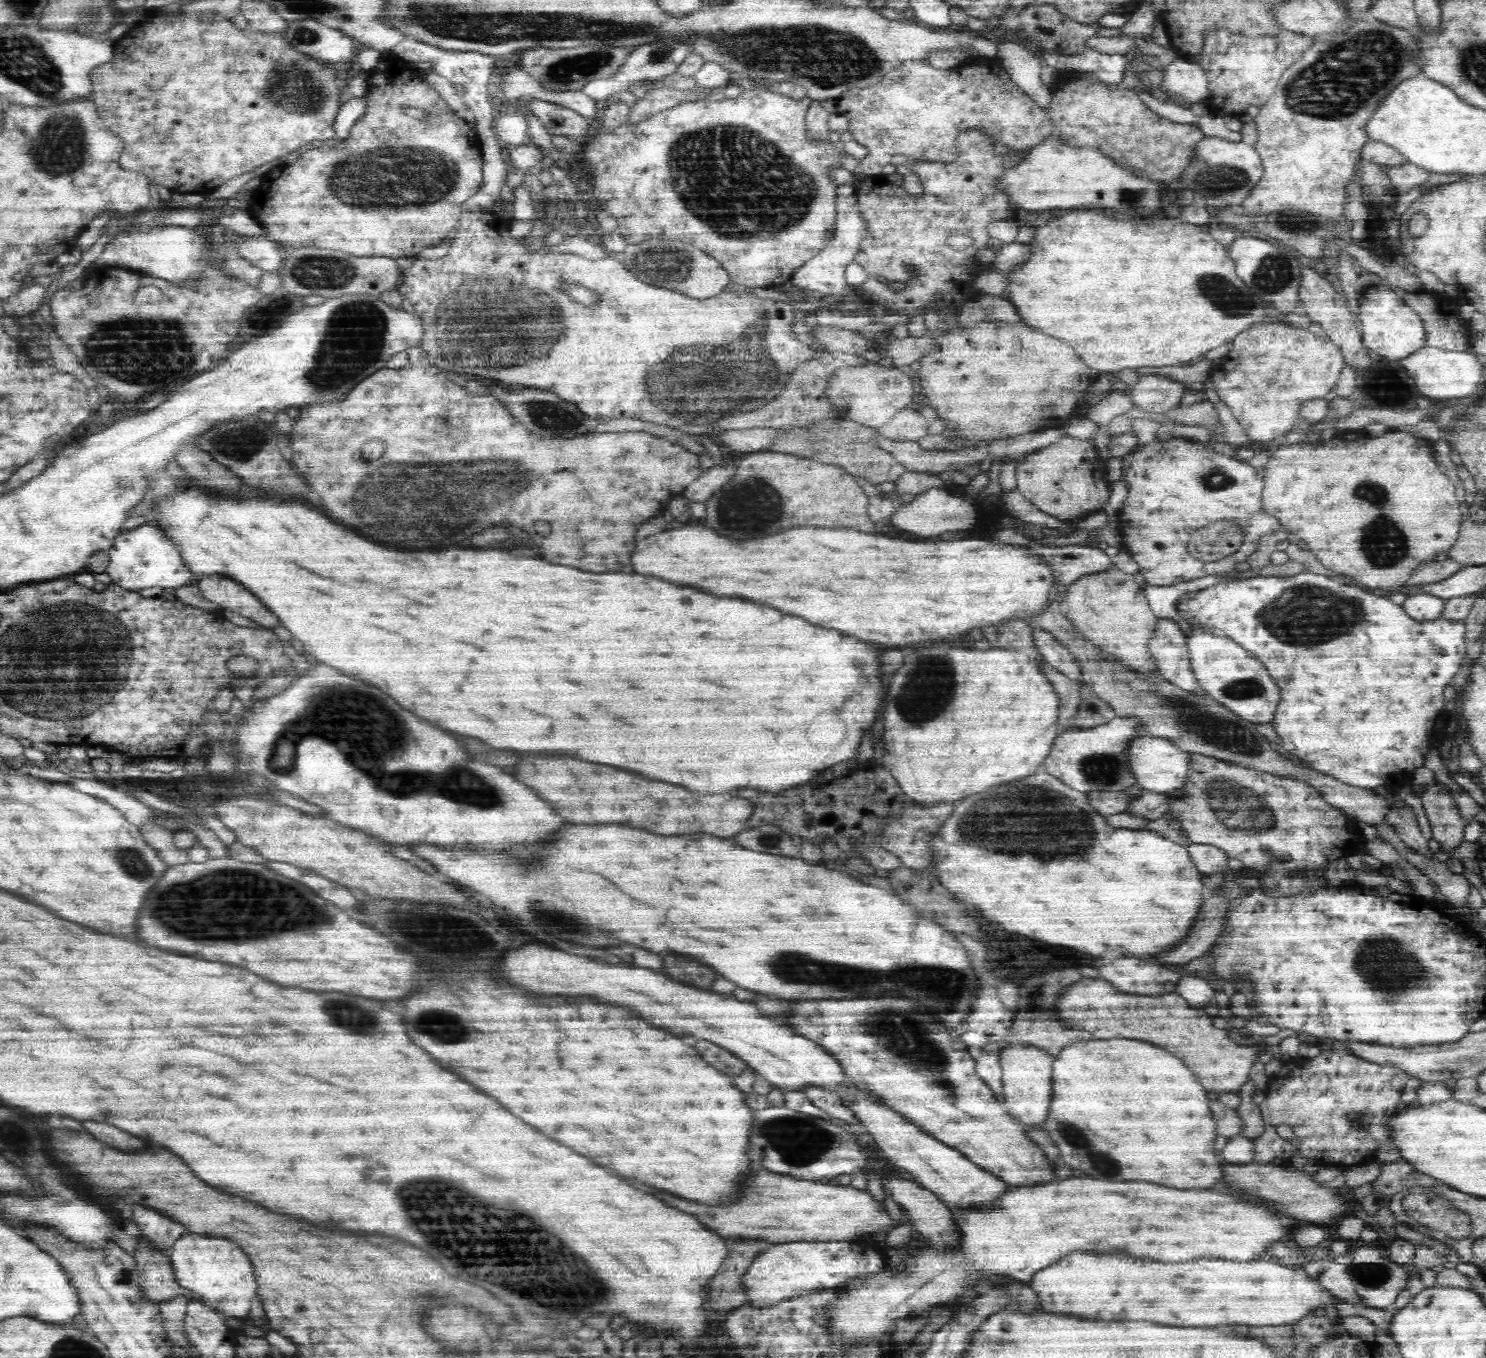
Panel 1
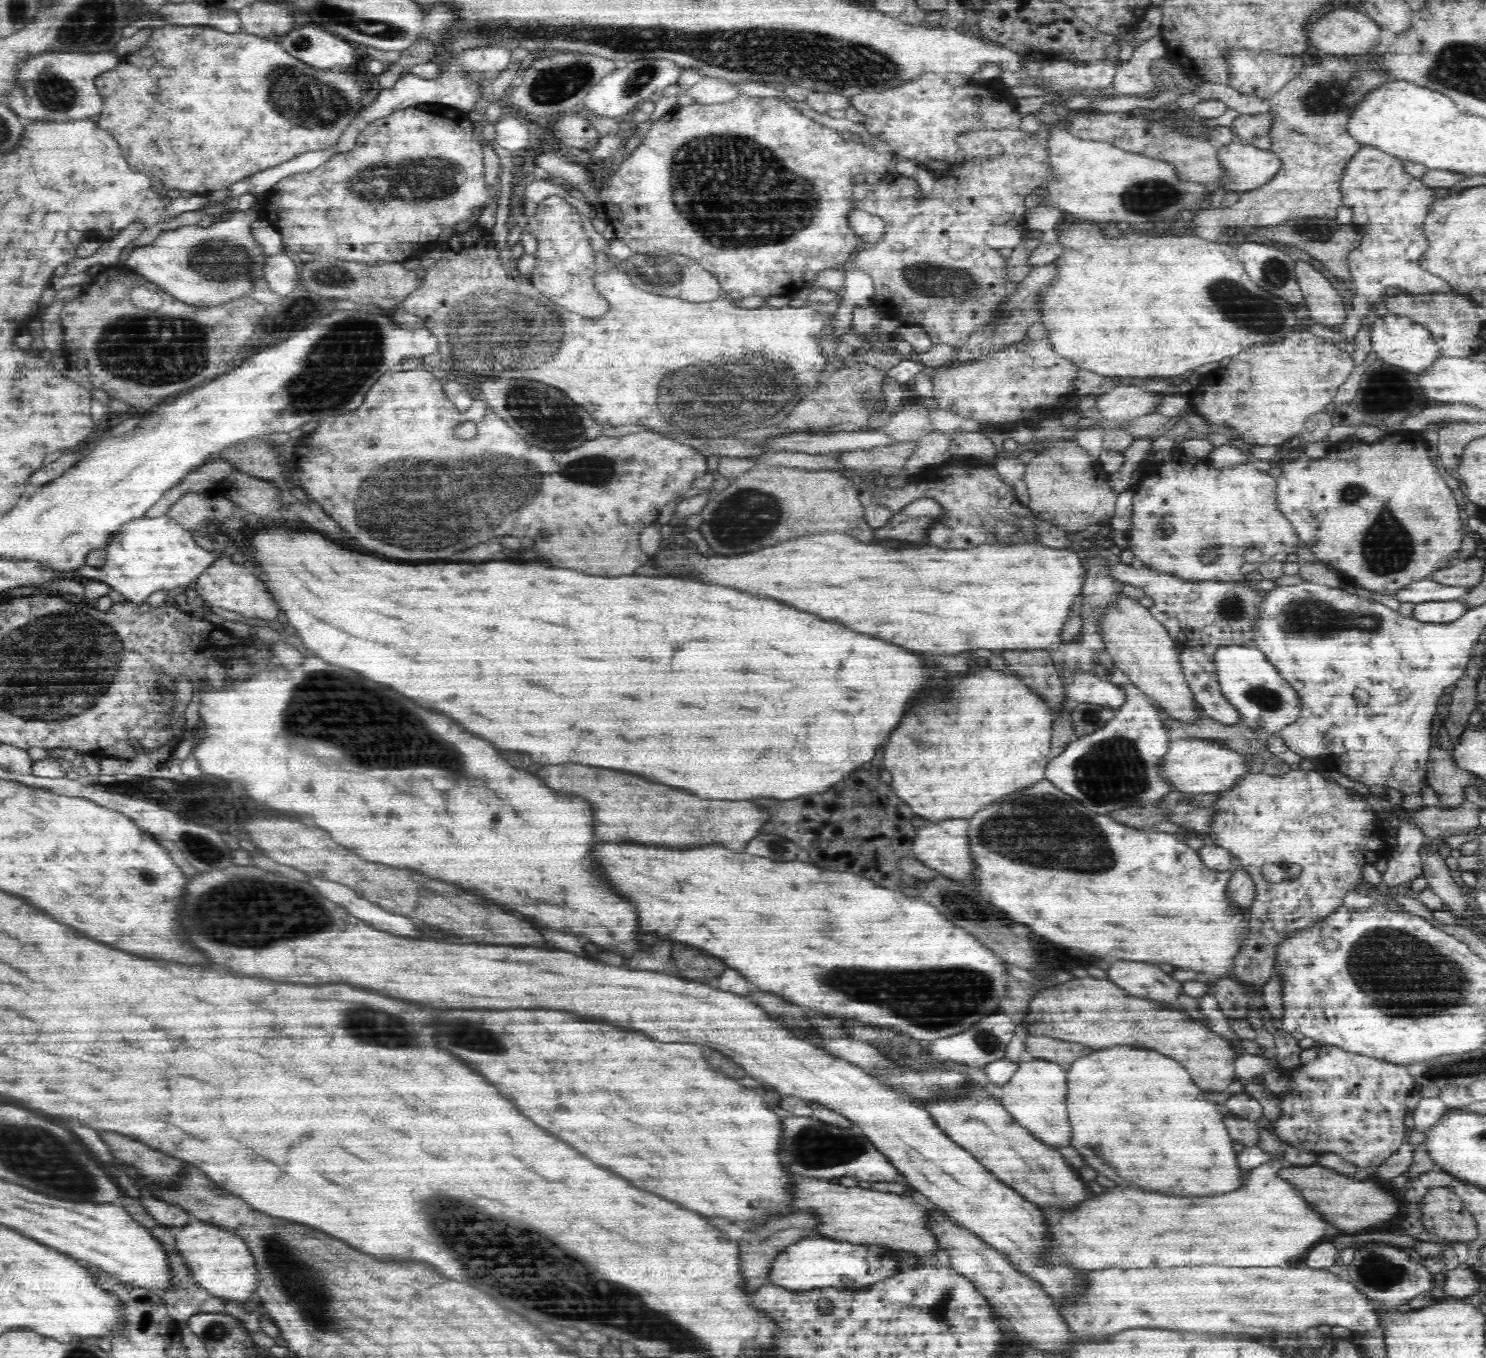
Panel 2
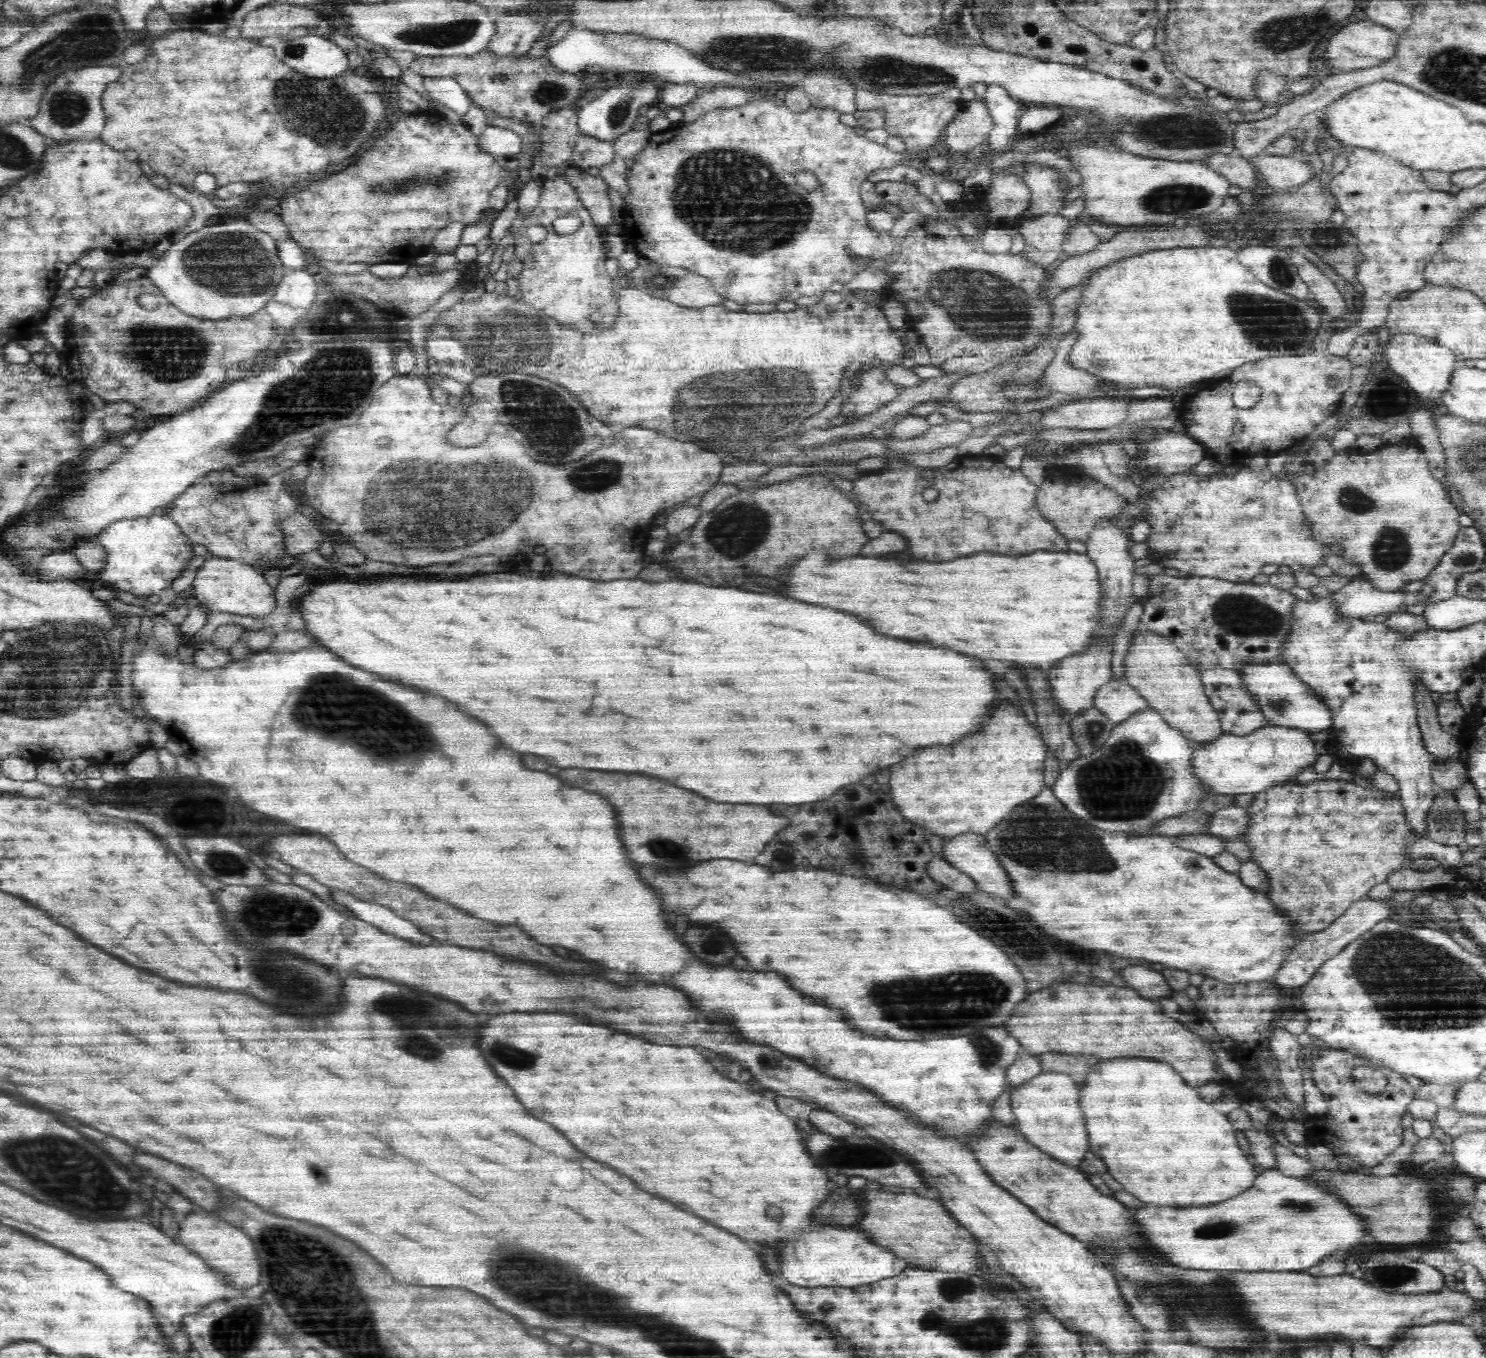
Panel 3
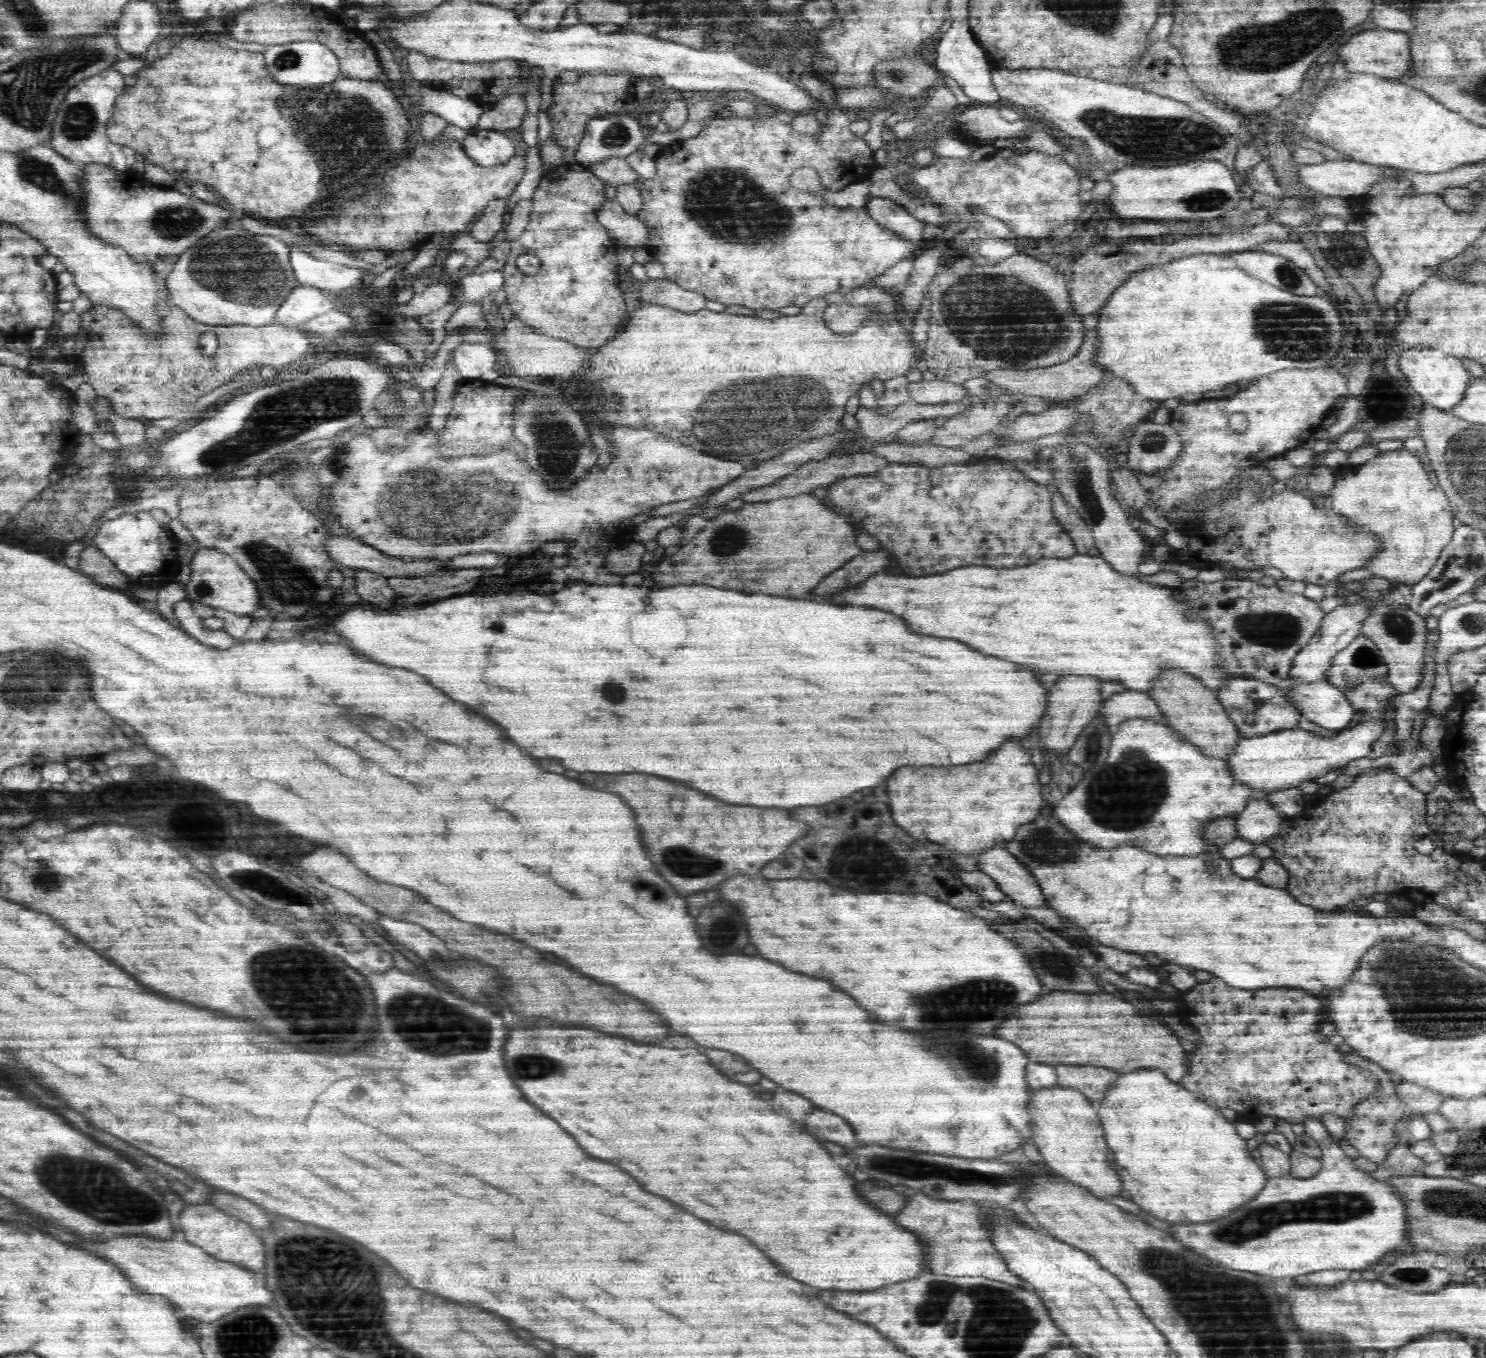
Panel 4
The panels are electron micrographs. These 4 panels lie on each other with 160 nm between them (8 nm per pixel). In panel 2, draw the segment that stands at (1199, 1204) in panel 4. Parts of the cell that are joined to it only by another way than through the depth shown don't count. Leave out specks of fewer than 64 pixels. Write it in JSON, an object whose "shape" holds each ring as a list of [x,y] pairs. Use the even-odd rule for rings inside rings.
{"shape":[[[1118,1044],[1118,1046],[1094,1050],[1088,1056],[1076,1058],[1068,1066],[1070,1068],[1064,1070],[1064,1076],[1066,1076],[1064,1110],[1065,1114],[1068,1115],[1068,1122],[1070,1122],[1070,1147],[1078,1152],[1078,1156],[1084,1160],[1086,1166],[1090,1166],[1098,1174],[1110,1178],[1112,1182],[1116,1182],[1122,1188],[1130,1188],[1130,1186],[1156,1188],[1158,1192],[1176,1192],[1178,1196],[1222,1194],[1222,1192],[1230,1192],[1241,1186],[1241,1174],[1238,1171],[1238,1165],[1236,1165],[1236,1152],[1232,1148],[1233,1140],[1230,1140],[1230,1135],[1226,1132],[1222,1116],[1220,1116],[1215,1104],[1210,1103],[1208,1098],[1204,1096],[1204,1092],[1194,1084],[1188,1070],[1180,1062],[1176,1062],[1174,1058],[1168,1058],[1156,1050]]]}

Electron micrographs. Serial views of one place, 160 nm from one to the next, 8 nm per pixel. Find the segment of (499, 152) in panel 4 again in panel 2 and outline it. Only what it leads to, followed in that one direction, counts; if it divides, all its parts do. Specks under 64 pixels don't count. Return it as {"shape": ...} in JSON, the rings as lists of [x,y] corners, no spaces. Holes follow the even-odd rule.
{"shape":[[[525,115],[508,116],[497,120],[492,128],[494,139],[504,149],[526,149],[531,138],[528,123],[530,119]]]}

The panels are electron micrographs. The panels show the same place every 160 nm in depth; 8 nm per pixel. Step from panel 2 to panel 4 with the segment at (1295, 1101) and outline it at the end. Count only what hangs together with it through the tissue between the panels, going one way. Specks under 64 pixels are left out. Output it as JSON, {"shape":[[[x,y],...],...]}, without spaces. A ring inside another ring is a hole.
{"shape":[[[1342,1053],[1341,1060],[1348,1065],[1362,1067],[1378,1075],[1383,1081],[1382,1093],[1366,1097],[1365,1100],[1354,1102],[1349,1106],[1349,1112],[1344,1114],[1345,1124],[1345,1144],[1347,1149],[1353,1149],[1356,1156],[1364,1156],[1368,1162],[1374,1162],[1378,1166],[1386,1163],[1387,1156],[1399,1145],[1398,1134],[1396,1131],[1396,1122],[1409,1110],[1408,1104],[1400,1099],[1397,1086],[1390,1079],[1390,1074],[1382,1069],[1378,1064],[1364,1059],[1355,1053]]]}

